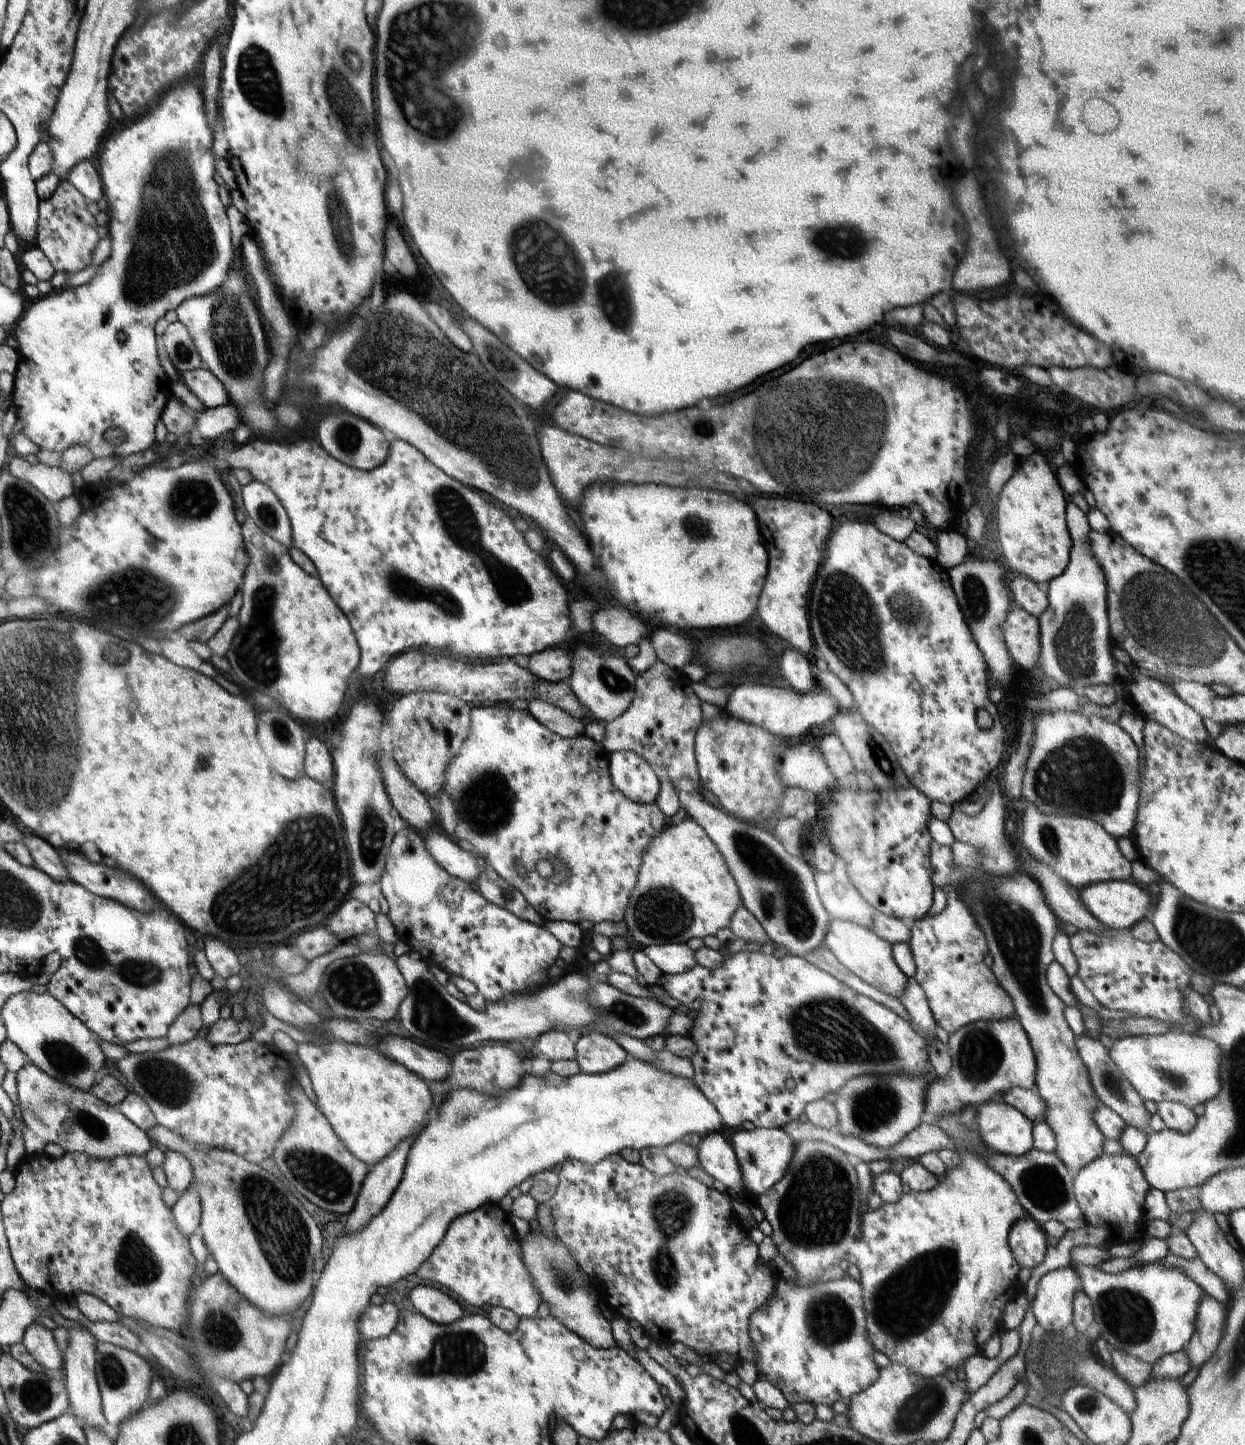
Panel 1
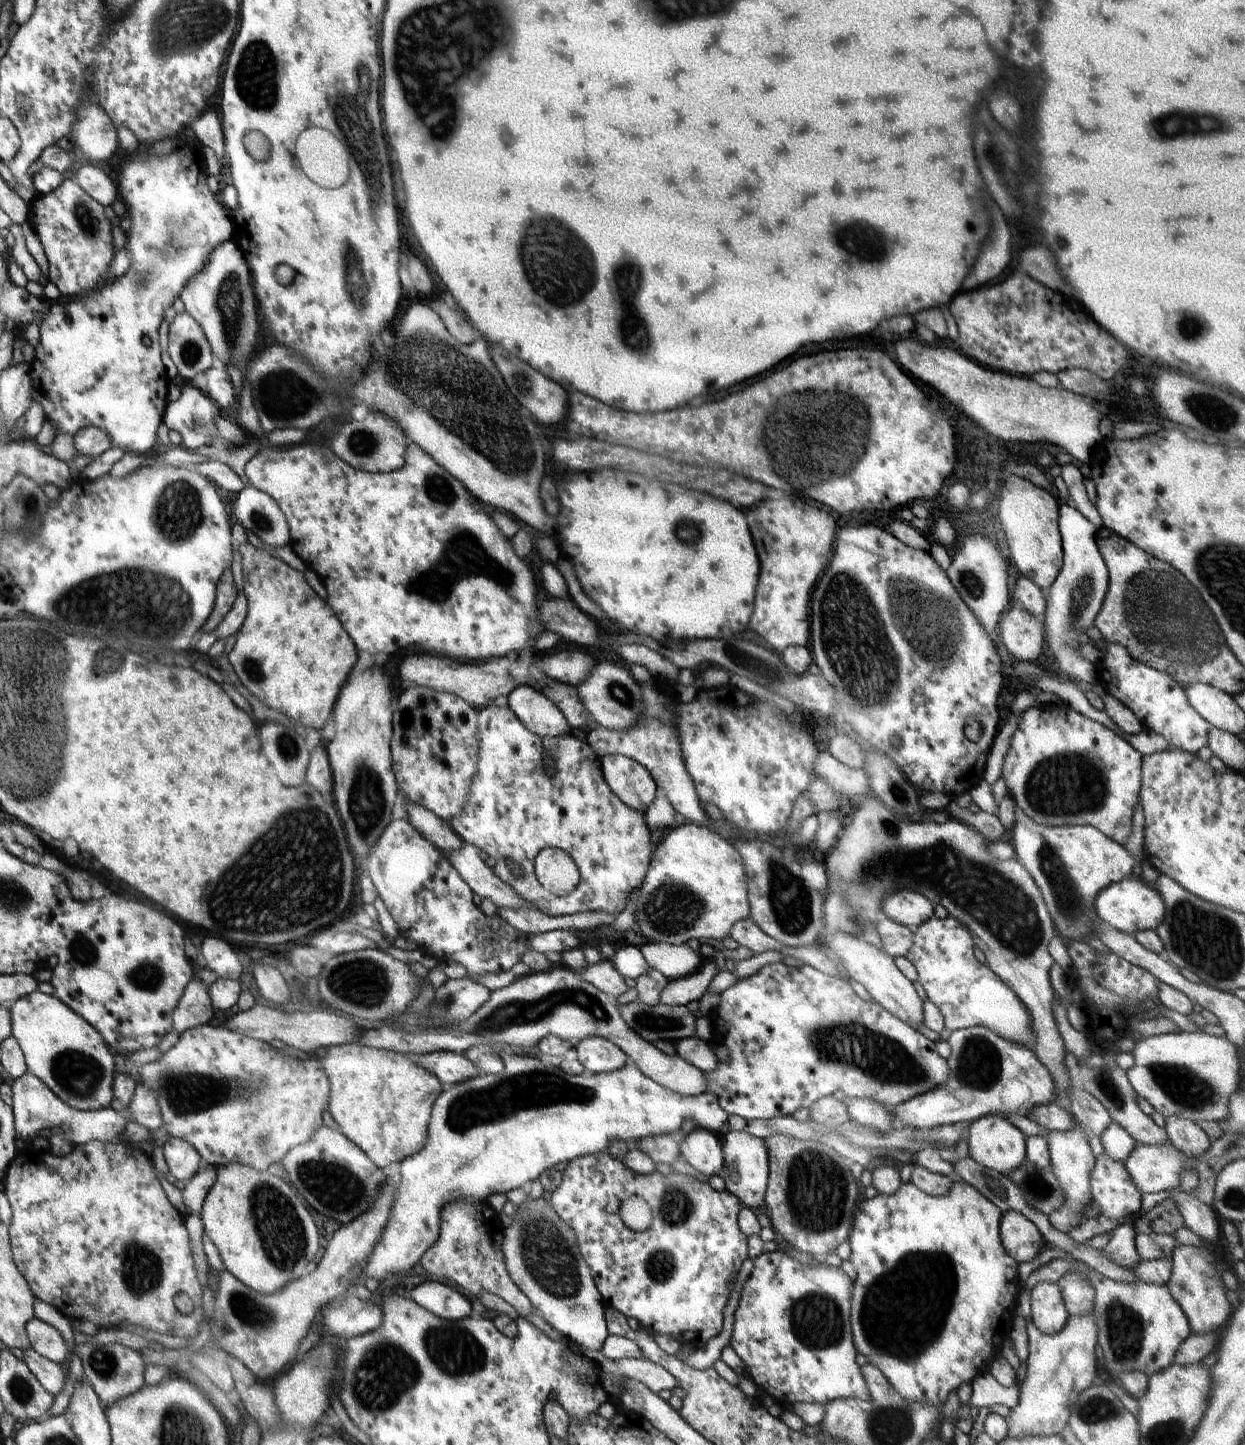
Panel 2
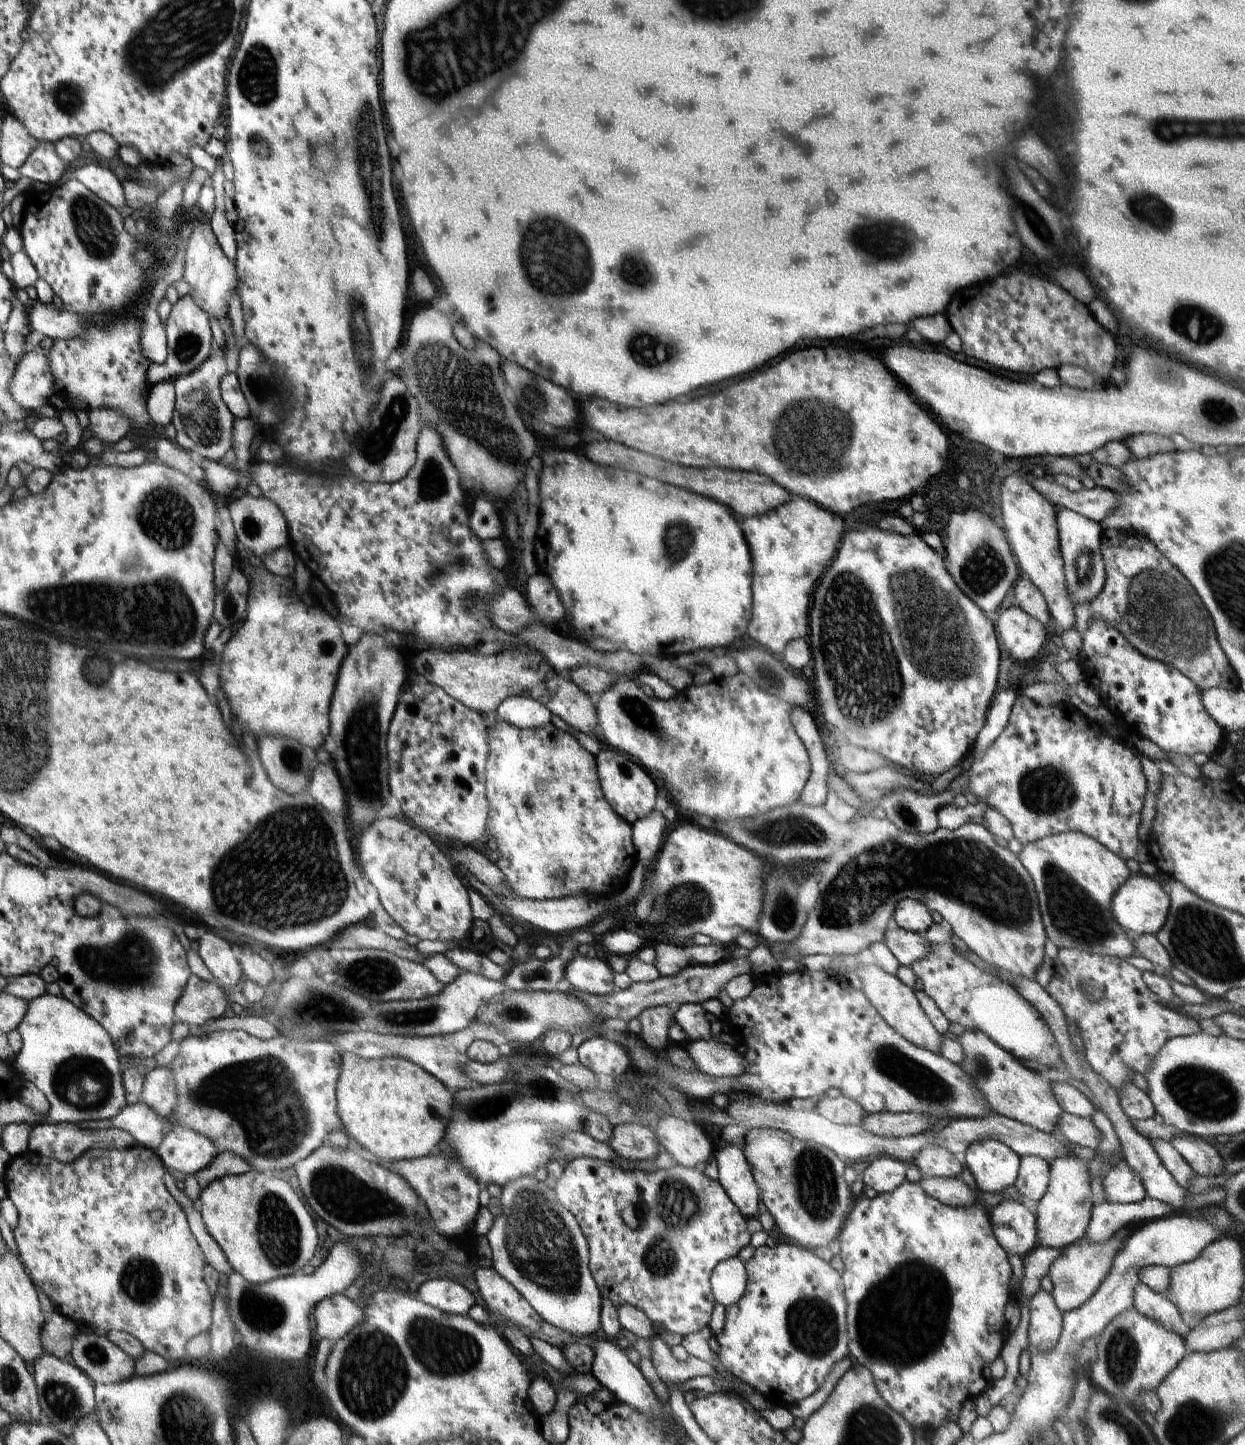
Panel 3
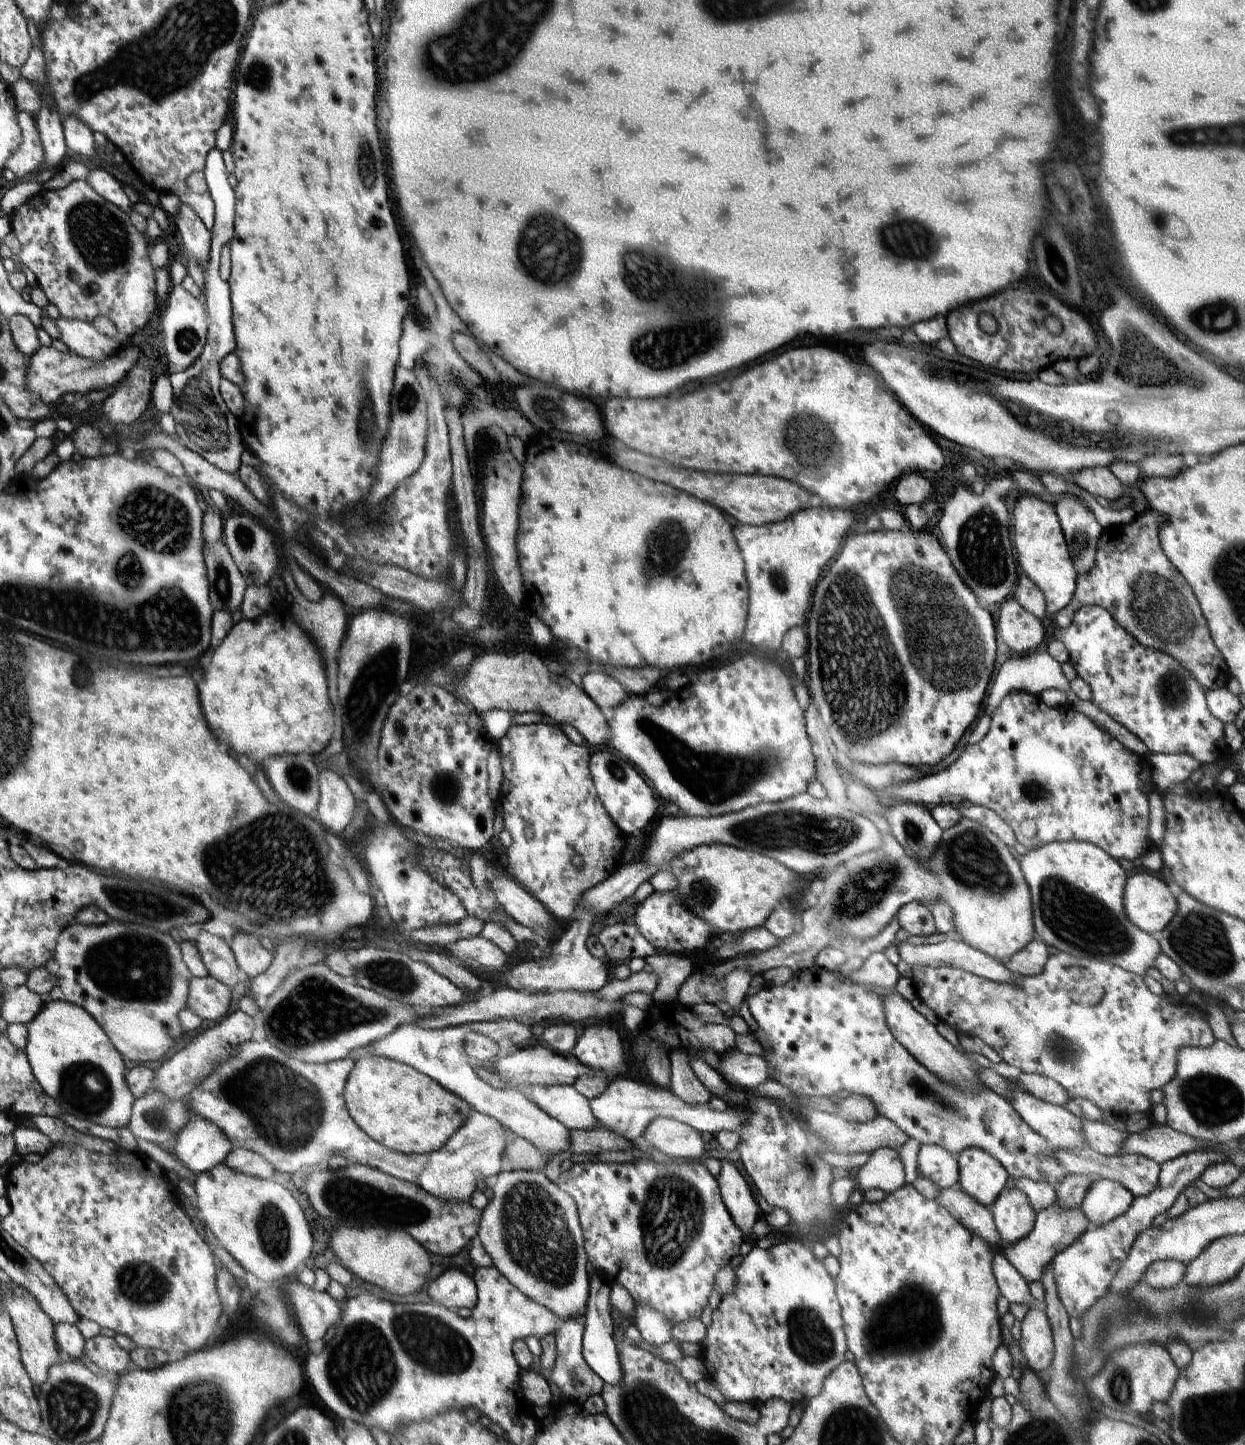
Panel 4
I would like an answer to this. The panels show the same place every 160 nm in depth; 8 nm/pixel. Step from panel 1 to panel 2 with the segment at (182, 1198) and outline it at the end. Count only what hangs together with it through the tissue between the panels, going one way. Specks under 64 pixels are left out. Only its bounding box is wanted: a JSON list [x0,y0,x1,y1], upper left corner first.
[182,1165,222,1217]

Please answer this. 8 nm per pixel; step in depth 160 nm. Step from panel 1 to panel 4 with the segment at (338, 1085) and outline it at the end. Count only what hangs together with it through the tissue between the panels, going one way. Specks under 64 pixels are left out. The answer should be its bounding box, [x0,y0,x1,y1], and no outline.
[343,1055,474,1155]

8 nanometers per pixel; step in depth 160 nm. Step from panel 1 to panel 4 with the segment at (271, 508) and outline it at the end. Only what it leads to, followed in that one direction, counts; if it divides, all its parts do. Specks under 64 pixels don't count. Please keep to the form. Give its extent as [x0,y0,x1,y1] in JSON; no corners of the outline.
[223,515,278,586]

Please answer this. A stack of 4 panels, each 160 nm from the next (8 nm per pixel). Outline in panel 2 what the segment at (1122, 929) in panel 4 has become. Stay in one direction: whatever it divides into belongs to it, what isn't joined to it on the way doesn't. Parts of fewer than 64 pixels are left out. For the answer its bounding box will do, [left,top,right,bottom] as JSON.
[1008,806,1135,942]

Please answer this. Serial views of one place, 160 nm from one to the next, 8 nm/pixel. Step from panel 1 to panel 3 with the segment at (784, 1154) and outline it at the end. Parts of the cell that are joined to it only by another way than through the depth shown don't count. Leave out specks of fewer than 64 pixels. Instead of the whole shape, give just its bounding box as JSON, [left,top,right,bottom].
[712,1145,761,1219]

